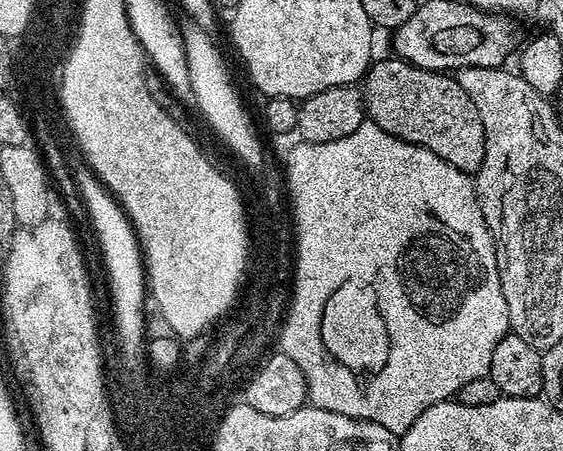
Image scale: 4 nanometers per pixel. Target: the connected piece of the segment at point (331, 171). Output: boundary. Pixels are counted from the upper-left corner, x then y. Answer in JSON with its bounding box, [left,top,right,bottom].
[282,119,511,435]

